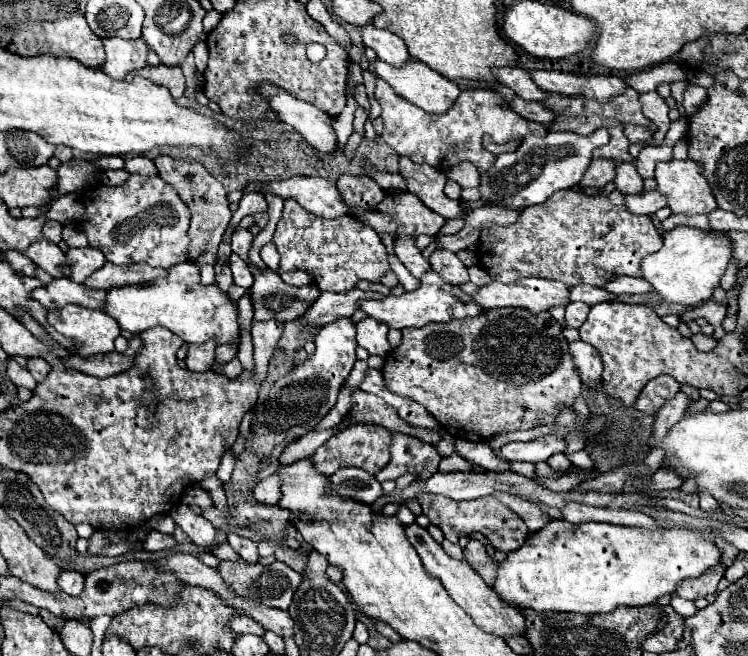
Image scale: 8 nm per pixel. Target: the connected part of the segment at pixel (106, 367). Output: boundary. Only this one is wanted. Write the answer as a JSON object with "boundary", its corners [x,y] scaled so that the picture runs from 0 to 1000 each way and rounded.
{"boundary":[[[179,512],[171,521],[171,534],[168,537],[147,537],[147,540],[136,540],[136,543],[91,543],[91,546],[80,546],[80,552],[94,561],[94,564],[104,564],[128,576],[142,576],[142,573],[152,573],[160,567],[168,567],[179,558],[182,543],[187,540],[193,521],[187,512]]]}

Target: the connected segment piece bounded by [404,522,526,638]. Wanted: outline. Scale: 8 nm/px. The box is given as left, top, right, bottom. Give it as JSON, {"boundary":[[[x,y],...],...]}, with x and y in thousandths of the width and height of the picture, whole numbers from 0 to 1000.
{"boundary":[[[556,796],[548,799],[548,802],[543,802],[540,808],[543,808],[543,817],[545,817],[548,829],[556,835],[561,854],[564,854],[567,863],[572,866],[572,872],[575,872],[578,878],[586,878],[586,881],[591,884],[591,890],[594,890],[594,896],[599,899],[599,905],[604,909],[604,915],[607,915],[615,927],[620,927],[620,933],[631,942],[631,948],[634,948],[639,957],[644,957],[647,963],[660,966],[660,970],[666,970],[666,973],[701,970],[701,963],[703,963],[701,939],[698,939],[693,930],[682,927],[682,924],[671,924],[668,915],[666,915],[666,909],[660,909],[658,896],[650,893],[650,887],[642,881],[642,875],[639,875],[626,857],[612,857],[612,854],[602,851],[602,848],[591,838],[591,832],[572,814],[572,808],[564,805],[564,802],[559,802]]]}

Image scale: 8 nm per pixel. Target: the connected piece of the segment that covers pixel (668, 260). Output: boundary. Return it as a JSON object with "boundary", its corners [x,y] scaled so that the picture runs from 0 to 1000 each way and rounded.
{"boundary":[[[904,345],[901,351],[888,354],[885,378],[858,396],[858,415],[890,460],[925,466],[922,460],[939,463],[952,454],[952,445],[968,421],[976,396],[979,375],[968,354],[944,354],[928,345]]]}

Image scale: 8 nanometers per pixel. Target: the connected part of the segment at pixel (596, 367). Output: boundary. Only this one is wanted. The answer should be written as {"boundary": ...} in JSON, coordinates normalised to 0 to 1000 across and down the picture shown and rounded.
{"boundary":[[[773,518],[762,524],[762,540],[767,543],[767,558],[773,564],[773,573],[778,576],[778,585],[786,591],[797,591],[805,570],[805,549],[799,534]]]}

